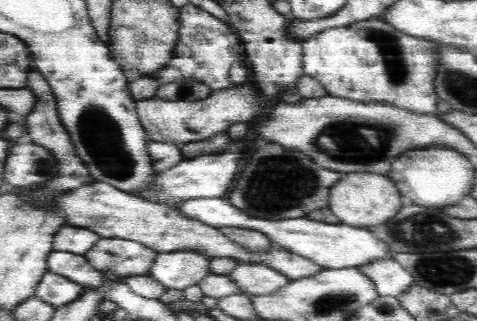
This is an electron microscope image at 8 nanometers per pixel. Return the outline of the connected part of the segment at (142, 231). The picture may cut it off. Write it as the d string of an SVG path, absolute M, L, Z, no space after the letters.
M96 181L85 185L71 193L65 193L55 199L55 210L67 216L67 224L84 227L98 233L101 238L123 239L141 243L157 253L173 253L173 251L196 251L205 258L227 258L241 263L258 263L272 267L283 277L298 280L311 277L325 267L307 257L286 251L283 247L271 245L267 251L250 251L244 245L229 240L216 227L203 223L199 219L191 219L175 206L165 203L149 202L145 198L136 197L135 193L125 193L109 184Z

